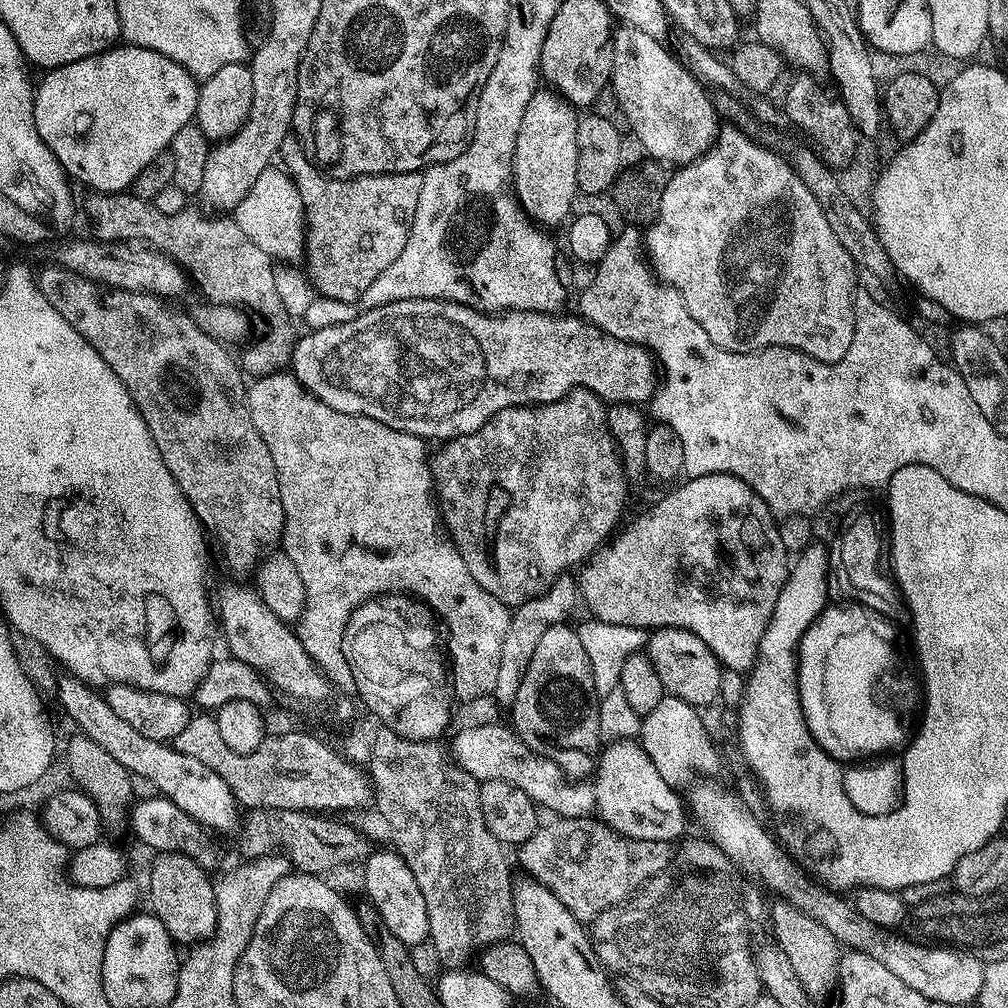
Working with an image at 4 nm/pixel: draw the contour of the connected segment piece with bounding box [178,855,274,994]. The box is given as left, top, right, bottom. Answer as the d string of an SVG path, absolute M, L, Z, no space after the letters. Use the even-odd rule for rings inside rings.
M272 855L259 856L260 868L252 868L244 862L244 870L231 876L227 871L221 880L215 881L216 889L216 928L207 940L202 942L202 950L193 947L187 953L190 958L190 970L178 974L178 993L187 992L188 984L199 986L204 980L212 980L227 964L235 965L239 956L244 953L250 942L252 927L258 922L258 914L262 914L262 906L266 898L270 898L272 885ZM232 920L232 921L231 921Z

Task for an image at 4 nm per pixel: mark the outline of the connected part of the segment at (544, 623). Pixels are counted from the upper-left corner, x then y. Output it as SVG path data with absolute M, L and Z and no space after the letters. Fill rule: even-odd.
M565 574L546 589L540 596L519 605L512 612L512 621L506 630L506 639L502 642L502 658L498 662L498 682L494 685L492 695L501 706L511 706L518 694L518 686L522 686L522 678L526 674L526 666L530 666L530 658L534 658L534 650L542 634L555 624L565 623L572 612L572 607L578 604L578 584L571 575Z

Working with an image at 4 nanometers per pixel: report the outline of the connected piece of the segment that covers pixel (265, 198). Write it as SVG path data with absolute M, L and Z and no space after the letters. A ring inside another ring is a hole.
M270 166L258 179L254 186L238 202L234 209L236 225L262 250L276 262L298 262L305 259L305 215L298 187L283 167Z

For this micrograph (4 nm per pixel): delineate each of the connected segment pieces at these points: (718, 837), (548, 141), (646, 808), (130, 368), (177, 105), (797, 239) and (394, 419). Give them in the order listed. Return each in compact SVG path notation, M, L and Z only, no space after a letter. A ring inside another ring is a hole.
M708 782L705 788L692 792L690 816L696 819L703 835L712 841L732 859L733 864L744 873L749 881L757 880L764 888L777 892L779 899L794 905L802 914L814 918L834 936L837 943L845 949L866 954L874 962L882 962L890 974L902 978L906 986L916 990L934 1002L950 1002L954 1006L972 1004L982 990L985 961L968 950L951 946L929 946L919 939L907 940L899 931L874 926L867 918L858 914L855 903L843 900L843 895L833 889L814 882L813 877L800 867L793 857L784 851L775 835L760 825L753 809L743 800L741 793L731 792L724 784ZM920 943L920 944L919 944ZM928 947L928 948L927 948Z
M537 90L530 98L526 114L522 114L522 126L516 135L512 159L512 179L516 196L519 197L525 211L542 226L560 223L563 225L569 219L571 203L578 192L576 186L578 112L559 91L551 91Z
M635 739L609 743L601 751L594 773L595 811L600 812L607 827L622 836L627 836L629 840L679 841L685 835L686 806L680 802L680 792L675 787L669 785L664 788L664 800L660 800L660 784L644 784L648 792L640 792L640 796L636 796L636 788L640 788L640 784L628 784L628 792L620 788L620 772L616 772L620 764L648 764L649 761L650 758L644 755L643 749ZM660 804L664 804L664 808L660 808Z
M59 266L51 267L46 269L44 273L39 273L38 276L40 293L44 295L46 302L50 302L50 306L54 306L54 310L58 310L58 314L62 314L62 318L66 318L66 322L70 322L70 326L74 326L74 330L78 330L78 334L82 334L82 338L86 338L86 342L90 342L90 346L94 346L94 350L98 350L98 354L102 354L102 362L106 362L106 366L110 366L110 370L114 370L114 374L118 374L122 386L126 386L130 398L142 414L142 418L154 438L154 446L158 446L158 454L162 454L162 462L166 462L166 470L170 470L170 474L174 474L174 482L178 482L182 494L190 502L190 506L201 524L211 535L212 532L216 535L216 540L224 547L224 554L231 566L237 568L240 572L246 571L247 568L248 571L255 569L260 560L283 541L284 511L282 510L282 498L280 497L274 458L270 458L270 450L266 446L266 442L262 442L262 434L258 434L258 430L250 418L248 392L246 387L244 388L246 377L237 357L235 355L232 357L224 349L227 347L221 341L214 340L210 334L203 332L191 315L183 316L182 313L167 308L164 305L167 303L161 297L151 296L145 292L117 291L115 294L109 295L112 296L109 300L103 300L102 297L96 296L96 292L98 292L97 285L89 282L86 278L82 278L78 274Z
M127 42L110 47L105 52L82 58L78 62L49 68L41 76L44 77L41 78L40 84L38 80L32 97L34 126L38 126L38 134L42 138L42 142L46 142L46 146L50 146L54 158L58 158L58 162L69 177L77 185L79 185L78 183L85 184L92 192L128 192L134 178L138 178L138 174L142 174L142 170L146 170L146 166L150 166L150 162L154 162L154 158L158 158L158 154L162 154L171 145L174 134L178 134L178 130L182 130L182 126L193 123L198 106L198 94L200 93L197 77L189 74L178 62L166 58L166 54L158 54L154 50L146 50L145 48L136 48Z
M735 126L721 127L716 134L716 143L705 156L693 164L677 167L669 175L666 190L662 190L660 212L655 220L647 225L642 244L653 273L680 295L686 310L698 321L702 330L710 334L710 342L714 342L714 346L731 352L760 352L763 348L797 348L803 356L833 364L844 357L846 350L850 350L850 342L854 342L858 265L852 261L850 254L846 254L846 246L838 242L834 230L830 230L830 222L826 222L826 214L822 214L818 198L810 194L810 190L802 182L802 178L798 178L787 159L783 155L775 156L772 152L775 151L771 147L757 142L749 133Z
M403 300L390 302L377 308L361 311L358 318L328 322L317 327L309 336L295 341L292 349L291 371L296 371L300 384L317 401L321 400L325 409L342 414L365 416L374 422L382 422L387 428L405 432L408 436L419 436L425 441L447 442L470 434L482 427L494 414L507 408L531 406L533 404L549 404L565 396L571 388L585 388L599 396L608 404L634 404L644 406L656 395L658 387L658 364L651 352L641 344L631 344L625 340L614 338L606 334L598 326L588 323L579 315L564 316L565 314L549 314L546 312L506 312L503 314L489 314L479 312L465 304L455 304L452 300Z

